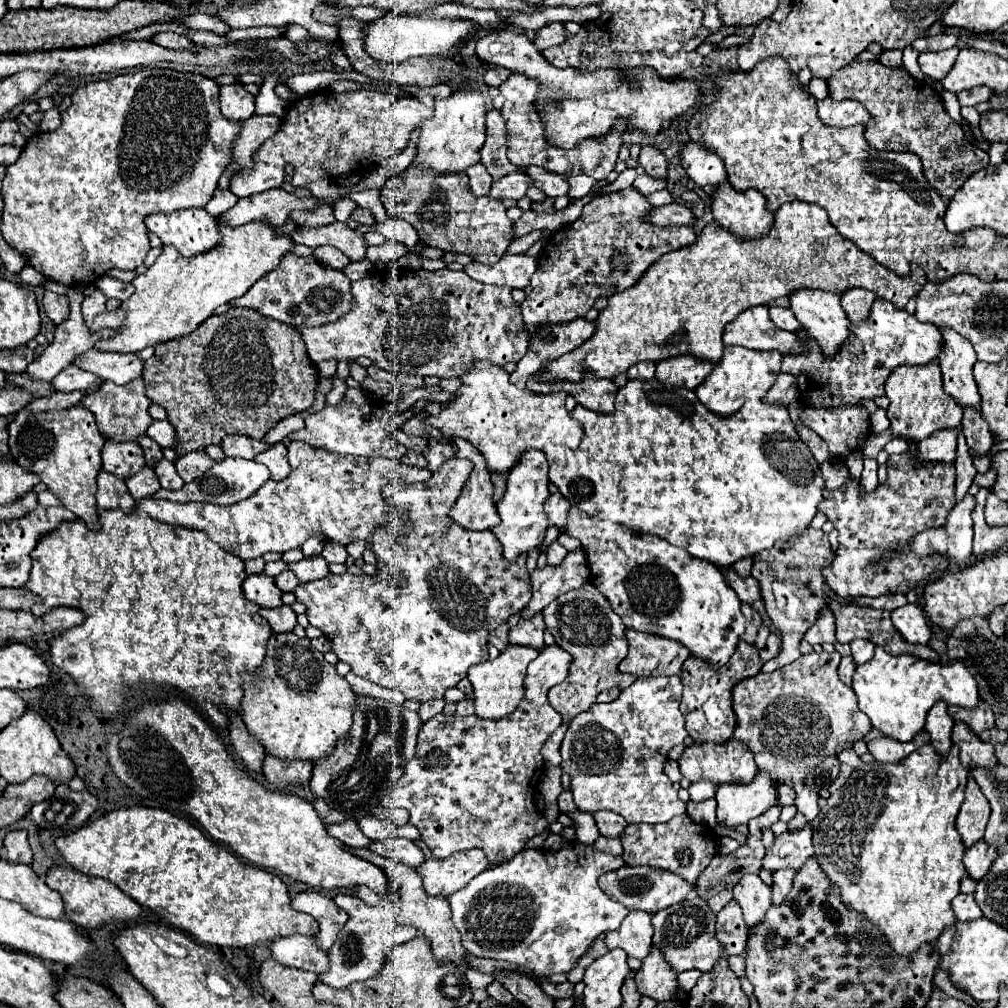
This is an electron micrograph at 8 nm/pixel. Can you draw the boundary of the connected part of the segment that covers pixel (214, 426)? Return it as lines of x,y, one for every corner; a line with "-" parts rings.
233,308
207,318
189,338
177,338
155,346
155,356
145,360
143,380
147,396
167,410
167,420
177,430
179,444
175,452
181,456
191,450
203,450
207,444
219,444
227,434
245,434
255,440
263,438
279,420
311,408
319,376
295,328
265,318
253,308

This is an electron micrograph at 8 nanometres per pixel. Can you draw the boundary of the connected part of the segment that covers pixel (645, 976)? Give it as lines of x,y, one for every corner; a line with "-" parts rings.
651,950
649,956
643,960
639,972
635,974
637,992
641,996
649,996
655,1002
673,1000
677,986
677,974
669,970
669,964
663,962
659,950

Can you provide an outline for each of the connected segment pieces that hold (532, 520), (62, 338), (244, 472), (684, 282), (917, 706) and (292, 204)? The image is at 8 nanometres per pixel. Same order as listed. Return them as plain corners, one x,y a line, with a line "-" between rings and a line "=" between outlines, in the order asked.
529,450
517,466
507,476
507,490
503,498
497,502
497,512
501,522
491,528
491,532
497,536
497,540
503,546
503,558
509,562
515,562
519,556
527,556
533,548
537,548
543,542
545,530
549,528
549,518
543,510
543,504
549,496
549,478
547,478
547,460
545,454
539,450
=
70,288
66,295
70,301
69,317
57,326
55,340
43,350
43,356
35,358
27,366
27,374
31,378
51,382
61,370
71,366
79,354
95,346
95,334
87,330
81,314
85,296
76,288
=
223,458
219,462
213,462
213,466
195,478
193,482
185,484
177,492
159,490
159,498
169,498
173,502
211,502
211,504
235,504
243,498
249,498
261,484
269,480
269,468
265,464
259,464
255,460
245,458
=
789,202
783,204
775,212
773,232
761,240
743,242
723,230
717,222
711,222
703,228
697,242
675,252
663,254
649,270
639,278
639,282
623,292
617,292
607,298
607,306
599,310
599,316
593,320
595,334
589,342
583,342
577,350
563,354
561,358
549,362
541,372
541,380
569,380
581,382
587,372
597,378
615,378
625,374
631,364
639,362
661,362
667,358
675,358
681,354
691,354
699,360
707,360
711,364
719,362
723,356
723,330
729,322
733,322
743,310
753,306
767,306
781,296
789,296
795,290
803,288
817,288
829,290
835,294
843,294
851,288
865,288
875,292
877,298
893,302
897,308
905,308
907,302
919,294
925,286
927,276
921,268
913,266
909,276
897,276
891,270
877,264
869,254
861,252
853,242
845,240
829,222
827,212
809,202
=
881,646
875,648
875,656
869,662
855,670
853,690
859,698
859,708
871,718
873,728
901,742
913,740
923,730
927,712
939,700
947,706
961,706
967,710
979,704
977,682
963,662
943,666
909,654
889,656
=
273,188
261,194
241,198
231,210
223,212
217,218
217,222
221,226
241,226
247,222
263,220
271,224
271,228
279,228
287,222
293,210
309,210
309,206
317,206
317,204
319,202
315,198
297,198
291,192

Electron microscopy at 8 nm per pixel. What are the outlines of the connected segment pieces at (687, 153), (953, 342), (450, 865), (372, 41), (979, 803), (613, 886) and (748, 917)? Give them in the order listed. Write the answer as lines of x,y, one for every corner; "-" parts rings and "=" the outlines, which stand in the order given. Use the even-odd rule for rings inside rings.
689,142
683,152
681,152
681,164
687,170
689,178
699,186
707,186
707,184
721,184
723,180
727,180
727,170
723,166
723,160
713,154
711,150
697,146
693,142
=
941,330
945,348
939,358
945,392
955,398
963,408
981,410
981,394
973,378
973,364
977,362
975,350
969,340
961,338
955,330
=
477,848
451,854
445,860
431,858
417,868
423,878
423,888
431,896
449,896
469,884
481,870
489,866
485,854
=
389,12
383,18
373,20
365,28
365,50
375,58
383,62
403,62
407,58
415,56
437,56
447,54
451,46
457,44
457,40
465,40
469,32
479,32
481,26
473,20
449,20
449,18
415,18
405,14
=
969,778
965,788
965,800
961,804
961,810
955,822
957,832
961,834
961,840
967,848
977,844
983,838
983,830
989,820
989,814
991,814
991,808
987,798
981,794
977,782
=
621,866
617,870
605,872
599,876
599,886
611,900
621,902
625,908
643,910
649,914
655,914
657,910
663,910
671,904
685,900
687,892
695,888
693,884
677,878
677,874
669,874
665,870
655,870
649,866
=
747,874
733,888
735,900
739,902
747,930
753,930
765,920
765,912
771,908
771,890
759,878
759,874

